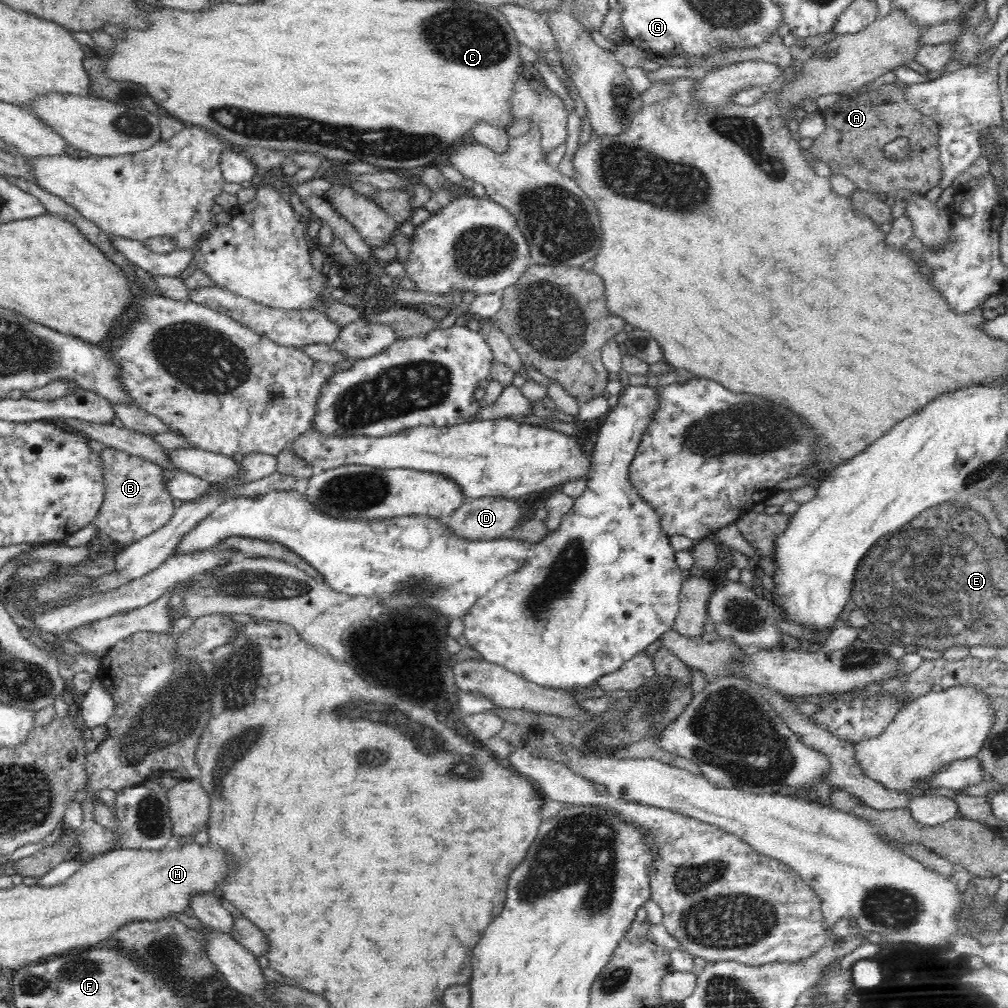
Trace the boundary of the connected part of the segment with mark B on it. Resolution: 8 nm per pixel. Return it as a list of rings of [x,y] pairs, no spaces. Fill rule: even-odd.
[[[107,447],[98,452],[105,476],[105,500],[94,520],[99,532],[120,544],[131,545],[164,527],[174,514],[174,497],[165,484],[159,464],[128,452]]]

